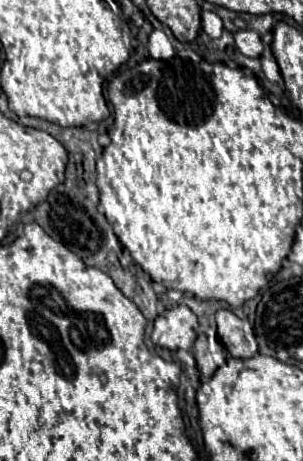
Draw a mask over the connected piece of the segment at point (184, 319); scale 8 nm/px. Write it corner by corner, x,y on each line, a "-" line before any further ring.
174,306
156,318
152,342
168,350
192,350
196,324
198,320
188,306

